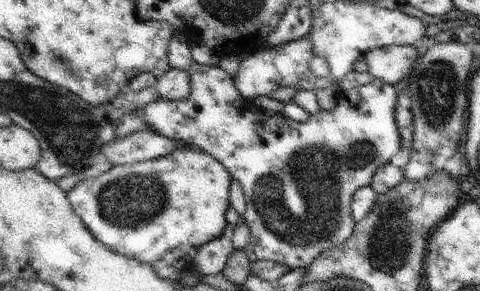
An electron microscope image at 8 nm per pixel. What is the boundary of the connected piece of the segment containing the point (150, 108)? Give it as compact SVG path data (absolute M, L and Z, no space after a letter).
M173 33L168 58L171 68L188 69L191 74L190 94L182 100L164 97L136 107L133 112L154 132L182 141L190 148L213 156L241 184L246 210L242 215L251 231L248 244L243 248L250 263L272 261L289 269L308 268L317 256L331 248L344 244L353 233L355 224L351 216L351 202L360 187L370 184L379 166L386 164L401 149L395 108L397 93L394 85L382 79L374 79L361 87L354 87L338 96L334 108L327 112L318 109L303 123L292 120L282 113L269 115L253 107L235 87L230 76L220 65L208 66L192 59L190 46L179 41Z

